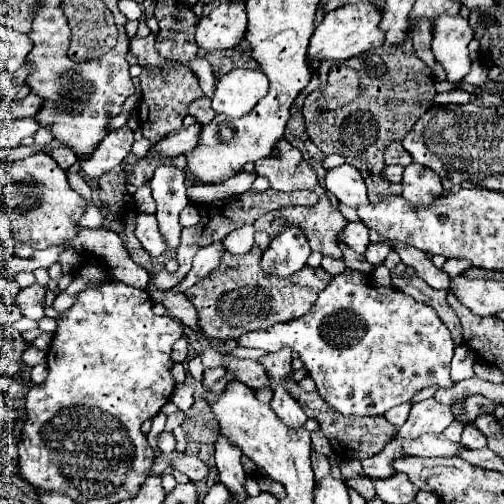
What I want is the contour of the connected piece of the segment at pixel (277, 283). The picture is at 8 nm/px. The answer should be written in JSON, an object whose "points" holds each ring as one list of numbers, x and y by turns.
{"points":[[258,245,244,255,232,255,226,251,218,267,184,293,198,309,200,327,208,339,238,339,244,333,298,319,310,311,318,293,332,281,332,275,322,267,310,265,290,277,267,275,260,267,262,254]]}

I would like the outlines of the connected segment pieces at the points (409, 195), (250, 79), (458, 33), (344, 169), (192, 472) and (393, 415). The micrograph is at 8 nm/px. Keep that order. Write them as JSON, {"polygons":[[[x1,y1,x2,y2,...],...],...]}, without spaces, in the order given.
{"polygons":[[[410,163,404,169,402,187,404,187,402,197,416,209,432,205,444,193,440,177,432,169,416,163]],[[234,69,218,79,212,109,228,117,244,117,268,93,270,83,262,71]],[[442,15,432,25,434,29,434,41,432,51,436,55,436,61,444,67,446,79,450,83,462,81,472,67,468,43,474,39,474,33,466,19,458,17,446,17]],[[342,165,336,169,330,169,326,173,324,185,328,191,332,191,340,203,348,207,360,207,368,203,368,191,362,173,352,165]],[[184,455,184,457,178,457,178,459,172,461,172,467,174,467,176,471,182,471,184,475,188,475,194,483,206,479,208,473,210,473,208,465,206,465,204,461,200,461,196,455]],[[408,401,408,403,404,403,404,405,398,405,398,407,392,407,390,411,388,411,388,415,384,415,392,425,402,425,406,419,408,419,408,413,410,413,410,409,412,409,412,403]]]}

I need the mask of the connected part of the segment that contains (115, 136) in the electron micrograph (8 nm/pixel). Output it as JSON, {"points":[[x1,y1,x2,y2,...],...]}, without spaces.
{"points":[[128,125,106,135,88,157,78,159,82,173,98,179,102,173,114,169,132,151,132,141,134,141,134,135]]}

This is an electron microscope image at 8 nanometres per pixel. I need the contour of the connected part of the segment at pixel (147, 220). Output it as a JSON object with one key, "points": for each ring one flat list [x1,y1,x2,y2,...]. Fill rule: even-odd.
{"points":[[136,213,136,237,140,239,142,247,150,253,150,257,160,257,166,253,168,245,164,235,158,229,158,221,154,215]]}

